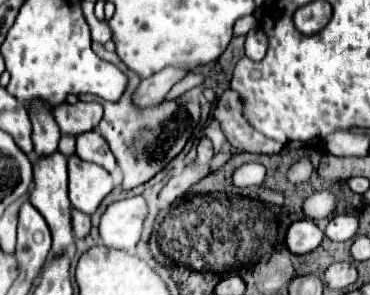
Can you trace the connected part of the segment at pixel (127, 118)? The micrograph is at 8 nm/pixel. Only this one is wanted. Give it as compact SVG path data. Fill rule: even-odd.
M93 43L93 51L99 57L103 57L105 61L117 65L127 77L127 87L125 87L123 95L119 97L119 101L99 99L105 113L103 113L103 119L97 129L107 139L107 143L117 159L117 165L123 171L123 187L131 189L131 187L137 187L137 185L145 183L147 179L151 179L185 147L189 135L193 133L193 127L197 127L197 123L199 123L199 101L197 101L199 89L195 87L195 89L187 91L179 99L179 105L157 105L157 107L149 107L149 109L137 109L131 105L131 95L141 79L133 71L129 71L115 53L107 53L101 43Z

